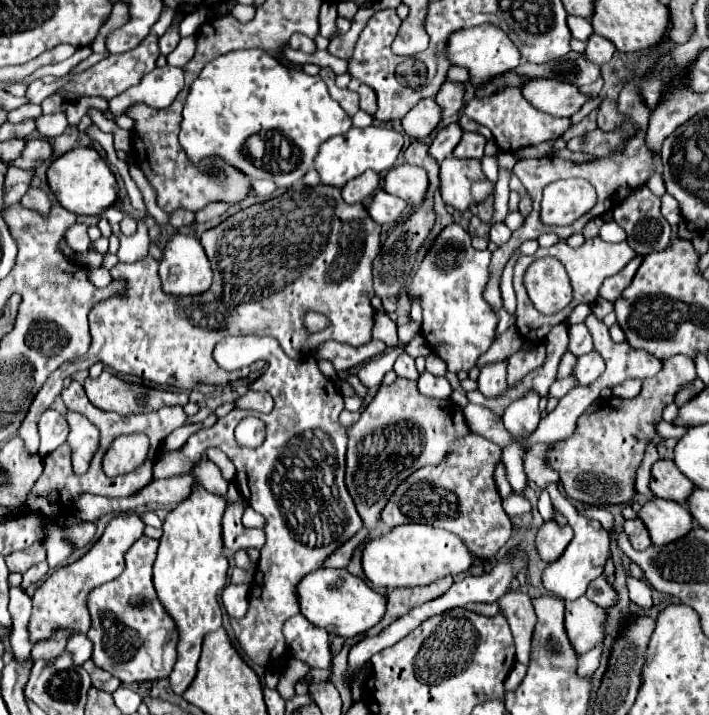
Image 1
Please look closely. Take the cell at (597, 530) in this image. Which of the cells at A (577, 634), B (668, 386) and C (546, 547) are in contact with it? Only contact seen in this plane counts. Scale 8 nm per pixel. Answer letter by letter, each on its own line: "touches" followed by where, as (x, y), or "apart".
A: touches (575, 598)
B: touches (564, 494)
C: touches (566, 546)

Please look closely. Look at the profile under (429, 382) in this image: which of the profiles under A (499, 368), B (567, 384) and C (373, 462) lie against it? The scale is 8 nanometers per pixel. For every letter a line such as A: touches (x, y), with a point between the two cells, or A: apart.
A: apart
B: apart
C: touches (428, 396)

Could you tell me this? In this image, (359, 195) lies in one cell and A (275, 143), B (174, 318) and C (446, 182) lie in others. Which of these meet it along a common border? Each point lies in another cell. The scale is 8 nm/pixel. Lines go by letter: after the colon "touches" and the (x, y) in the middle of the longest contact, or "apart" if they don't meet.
A: apart
B: touches (349, 202)
C: apart

